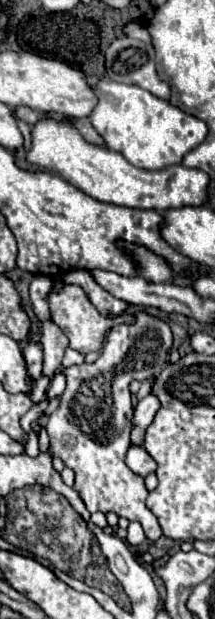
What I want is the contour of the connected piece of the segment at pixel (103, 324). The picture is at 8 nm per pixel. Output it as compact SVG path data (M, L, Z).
M64 285L64 289L60 293L50 293L48 295L48 303L50 303L50 313L52 313L52 321L68 335L70 339L70 347L82 355L90 353L90 351L100 351L106 333L118 325L120 321L125 324L132 324L134 318L130 314L122 314L120 317L104 317L96 311L96 307L86 299L86 293L80 287L74 285Z

